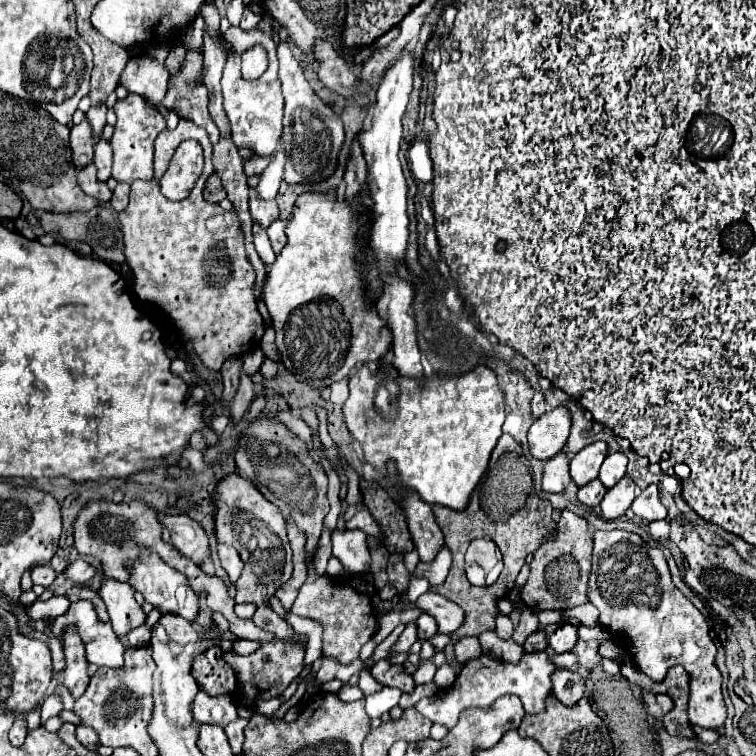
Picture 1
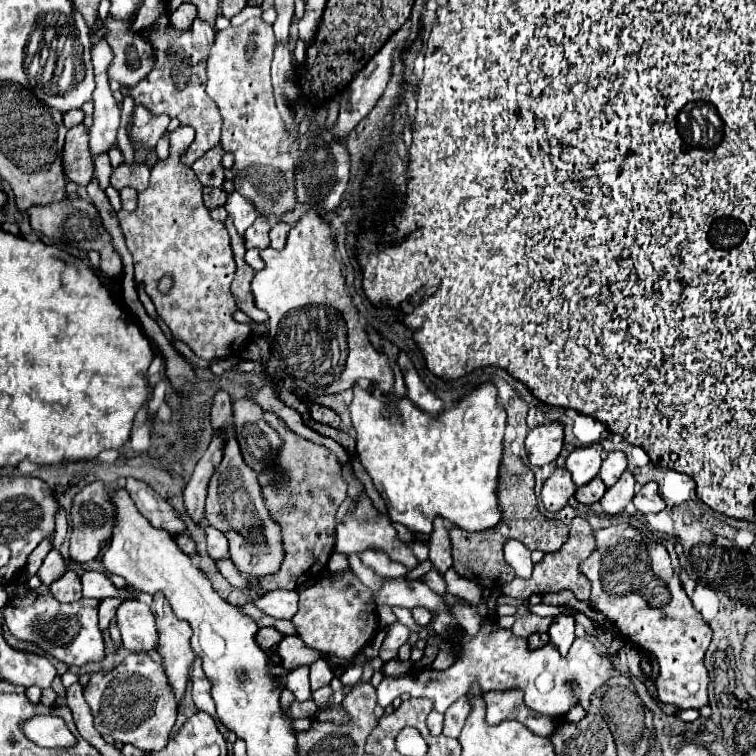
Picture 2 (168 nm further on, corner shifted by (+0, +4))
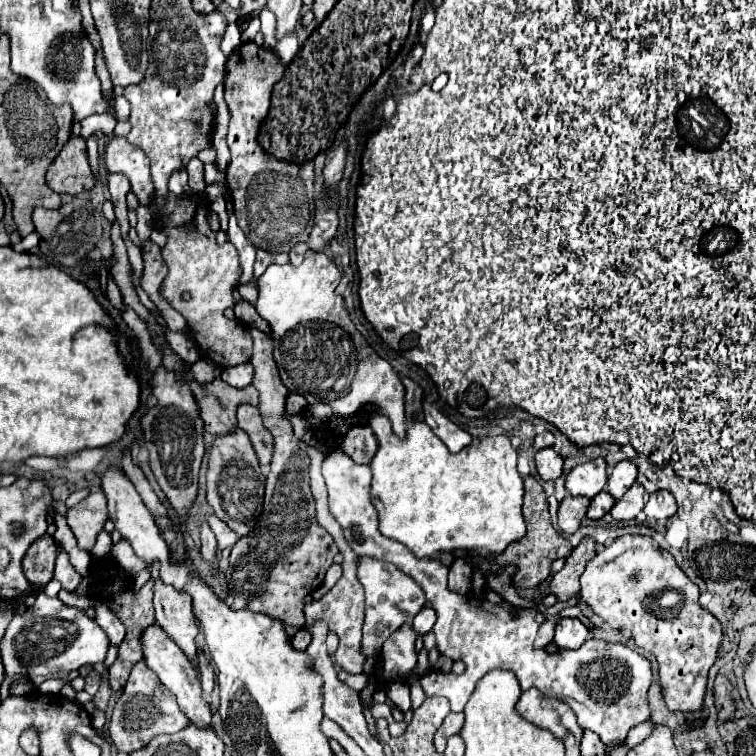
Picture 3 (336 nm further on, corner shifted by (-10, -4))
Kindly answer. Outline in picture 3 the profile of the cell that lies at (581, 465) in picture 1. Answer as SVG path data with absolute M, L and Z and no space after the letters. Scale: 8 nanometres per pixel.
M603 458L575 466L565 478L567 492L571 496L587 496L587 498L597 496L607 484L605 468L607 468L607 464Z

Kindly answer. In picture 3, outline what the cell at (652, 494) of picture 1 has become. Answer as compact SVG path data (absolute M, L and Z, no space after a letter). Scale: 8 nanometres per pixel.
M657 490L649 496L643 512L647 514L647 518L655 518L655 520L671 518L677 512L677 502L669 490Z

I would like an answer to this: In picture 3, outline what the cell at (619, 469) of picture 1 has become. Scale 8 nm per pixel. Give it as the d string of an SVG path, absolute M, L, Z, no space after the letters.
M623 460L617 466L613 466L605 490L615 500L619 500L629 490L629 486L635 482L635 478L637 478L637 466L631 460Z

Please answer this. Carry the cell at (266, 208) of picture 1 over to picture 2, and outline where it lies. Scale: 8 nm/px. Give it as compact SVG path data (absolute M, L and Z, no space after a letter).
M257 216L257 220L245 232L245 248L267 248L269 246L271 220L267 216Z

